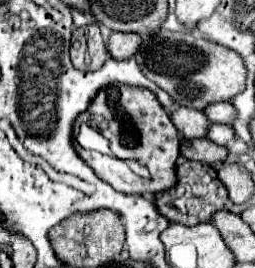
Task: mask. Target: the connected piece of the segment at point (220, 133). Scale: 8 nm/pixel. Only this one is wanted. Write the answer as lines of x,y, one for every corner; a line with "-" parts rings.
211,123
209,125
209,133
207,133
207,139
217,143
217,145
229,145
235,137
233,137
233,129
229,125
217,125
217,123

